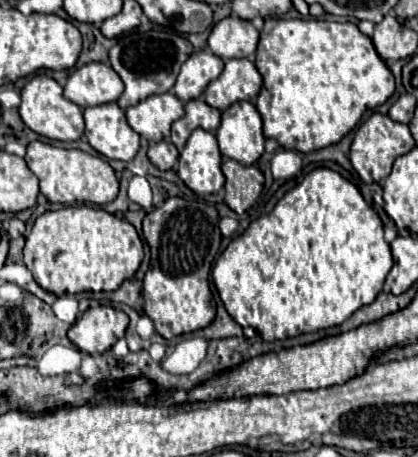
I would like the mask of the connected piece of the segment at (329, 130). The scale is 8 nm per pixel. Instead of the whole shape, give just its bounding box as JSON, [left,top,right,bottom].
[256,18,394,152]

